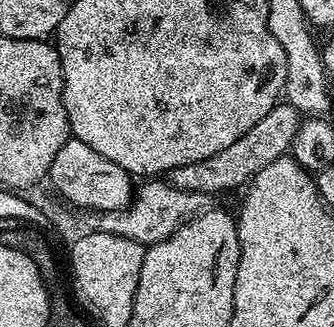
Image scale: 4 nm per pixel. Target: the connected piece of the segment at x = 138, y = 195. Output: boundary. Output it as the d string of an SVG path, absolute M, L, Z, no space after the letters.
M151 178L134 189L131 203L116 212L96 212L88 215L86 227L92 232L112 232L118 236L129 238L133 242L144 246L160 244L167 240L185 220L191 219L200 211L200 193L177 190L170 182L163 178Z

